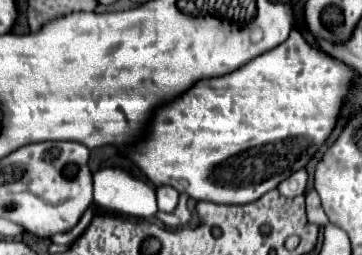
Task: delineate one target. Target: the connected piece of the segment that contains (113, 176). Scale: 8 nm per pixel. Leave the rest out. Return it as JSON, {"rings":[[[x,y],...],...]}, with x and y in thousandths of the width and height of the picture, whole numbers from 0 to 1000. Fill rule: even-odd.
{"rings":[[[326,659],[260,682],[260,792],[287,824],[376,855],[420,855],[436,831],[431,737]]]}

